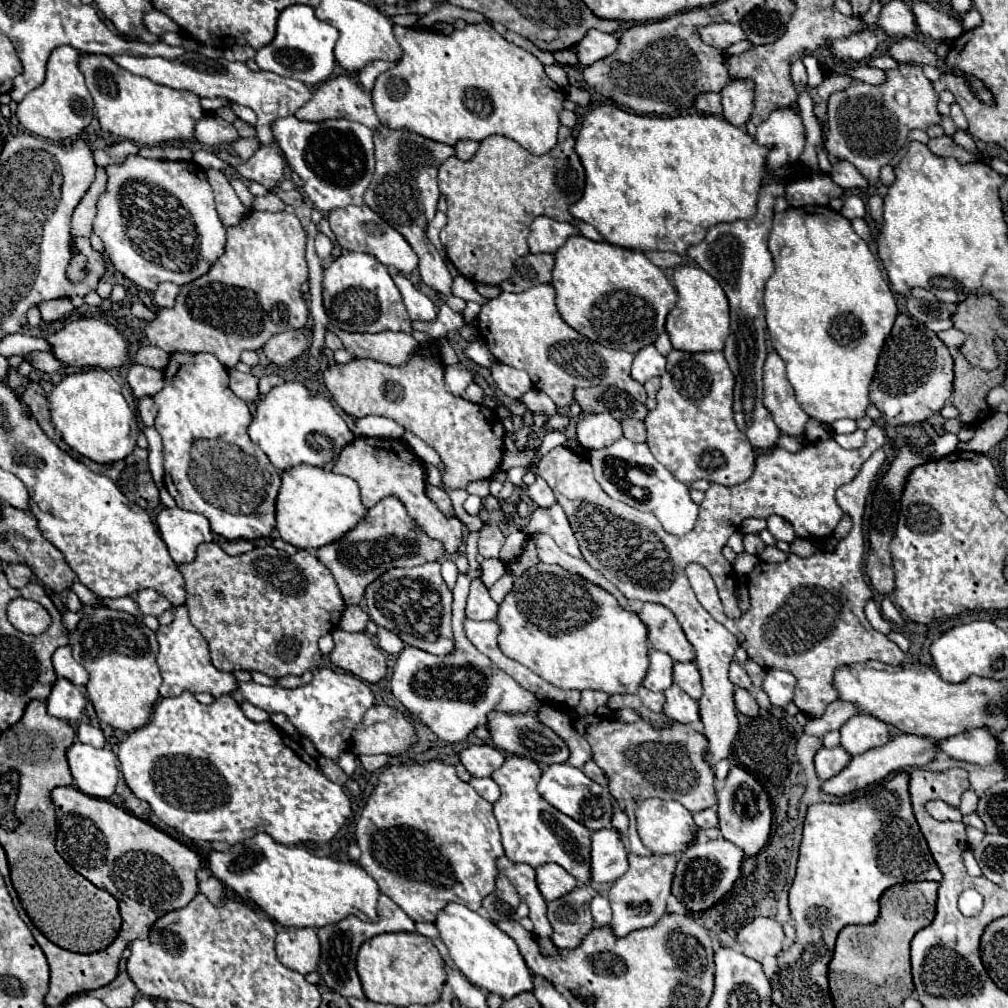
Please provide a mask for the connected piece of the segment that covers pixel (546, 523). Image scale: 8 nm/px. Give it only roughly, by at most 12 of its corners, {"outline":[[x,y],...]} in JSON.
{"outline":[[535,509],[525,533],[541,531],[569,555],[581,557],[561,509]]}

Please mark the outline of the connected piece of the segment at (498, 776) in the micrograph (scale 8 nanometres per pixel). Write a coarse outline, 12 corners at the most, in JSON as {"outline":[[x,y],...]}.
{"outline":[[537,763],[491,775],[505,857],[589,885],[589,829],[537,793]]}

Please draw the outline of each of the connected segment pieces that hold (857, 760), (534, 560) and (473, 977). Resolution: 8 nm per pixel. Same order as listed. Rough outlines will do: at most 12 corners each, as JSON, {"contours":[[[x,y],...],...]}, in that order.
{"contours":[[[897,735],[849,761],[821,783],[845,797],[905,767],[923,767],[937,749],[927,737]],[[527,541],[523,555],[511,565],[513,575],[539,563],[533,541]],[[447,903],[433,925],[459,971],[511,999],[533,989],[495,923]]]}

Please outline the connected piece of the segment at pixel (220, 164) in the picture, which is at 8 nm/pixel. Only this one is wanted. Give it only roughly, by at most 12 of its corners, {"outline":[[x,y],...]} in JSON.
{"outline":[[202,149],[194,152],[192,160],[205,170],[225,170],[227,163]]}

